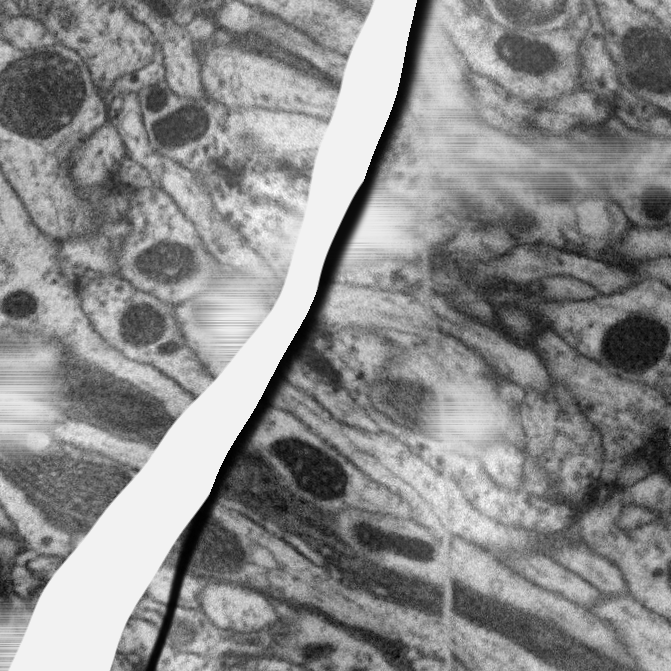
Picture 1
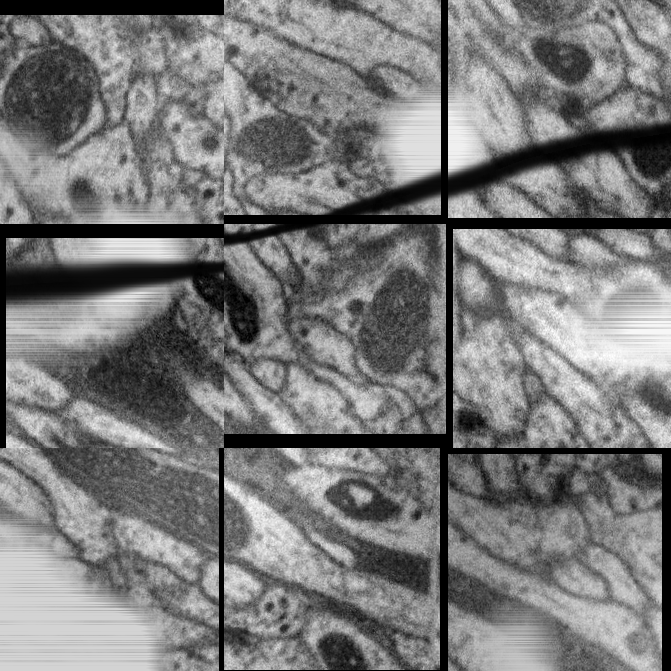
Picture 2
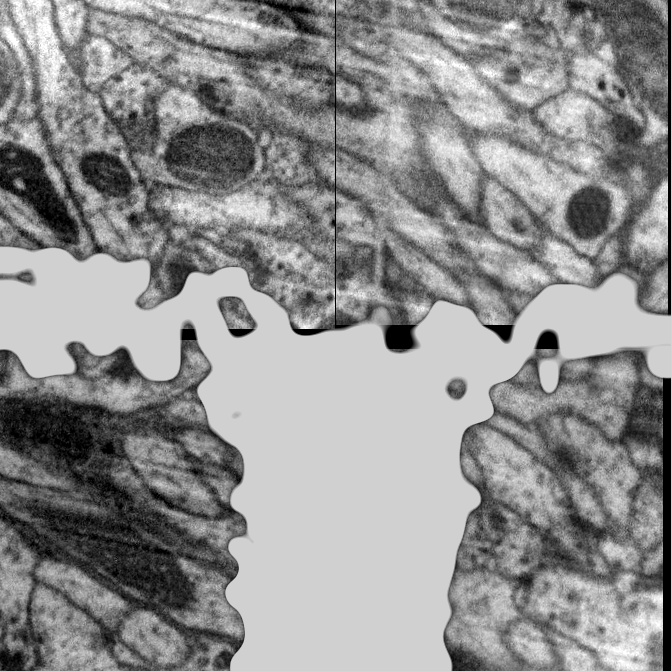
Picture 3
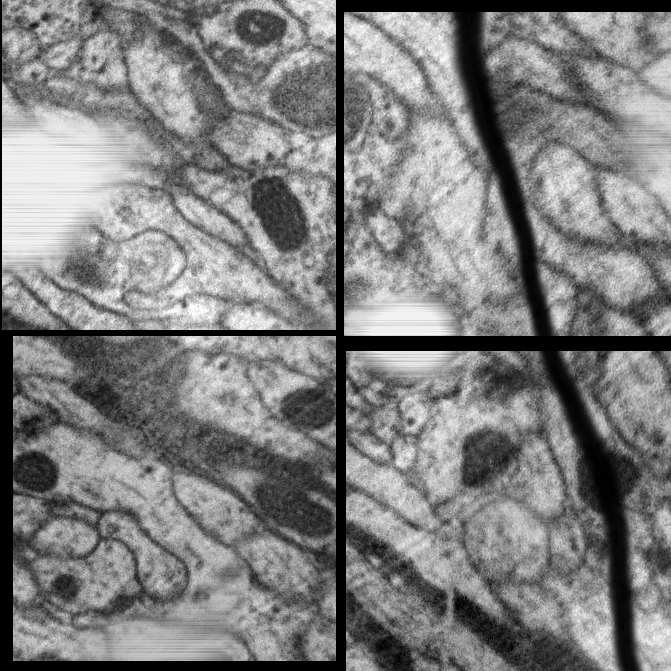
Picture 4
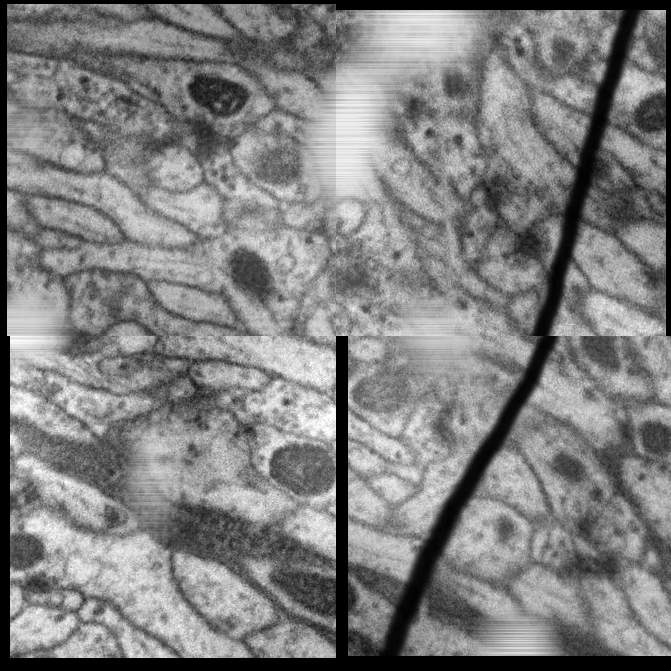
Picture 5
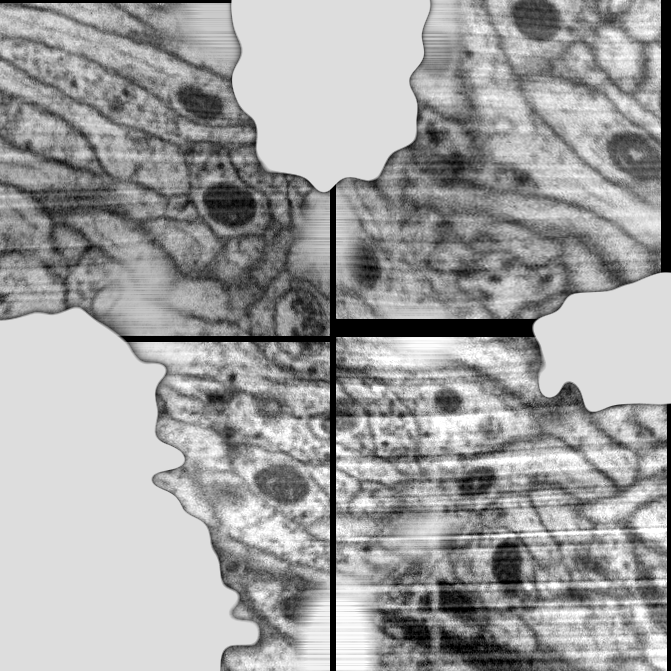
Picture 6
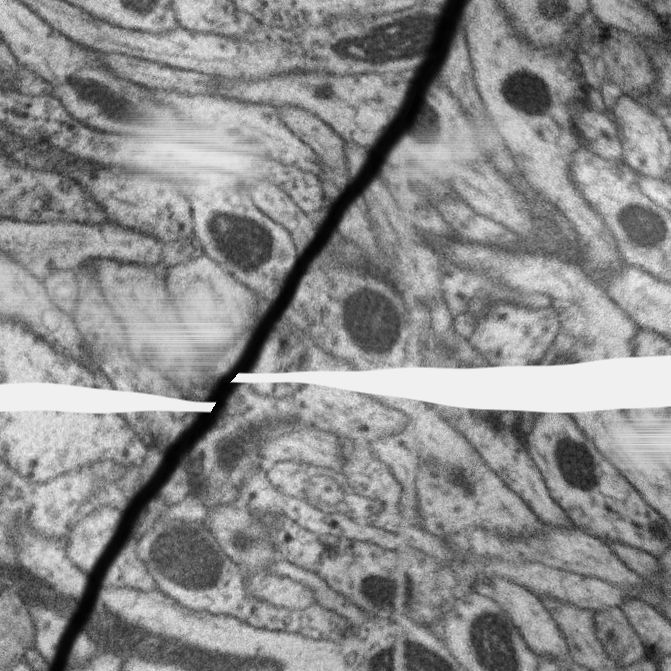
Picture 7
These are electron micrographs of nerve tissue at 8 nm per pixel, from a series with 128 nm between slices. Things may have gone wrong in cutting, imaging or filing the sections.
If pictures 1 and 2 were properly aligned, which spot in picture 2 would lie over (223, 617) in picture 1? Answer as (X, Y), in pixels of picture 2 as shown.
(209, 582)

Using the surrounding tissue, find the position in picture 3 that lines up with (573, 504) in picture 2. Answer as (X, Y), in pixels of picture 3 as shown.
(499, 557)

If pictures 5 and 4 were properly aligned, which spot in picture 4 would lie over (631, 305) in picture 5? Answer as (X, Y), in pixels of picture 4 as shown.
(663, 275)

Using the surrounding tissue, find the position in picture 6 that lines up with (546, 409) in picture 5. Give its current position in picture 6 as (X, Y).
(546, 438)

